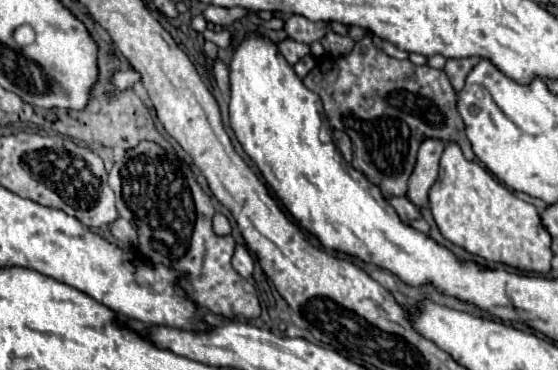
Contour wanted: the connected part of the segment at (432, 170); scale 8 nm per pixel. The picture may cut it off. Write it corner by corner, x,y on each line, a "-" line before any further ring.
428,139
420,145
418,151
418,163
414,167
414,173
410,175
410,183
408,183
408,193
406,197
418,207
428,207
428,191
434,185
436,177
438,177
438,161
442,157
444,151
444,143
442,141
434,141

